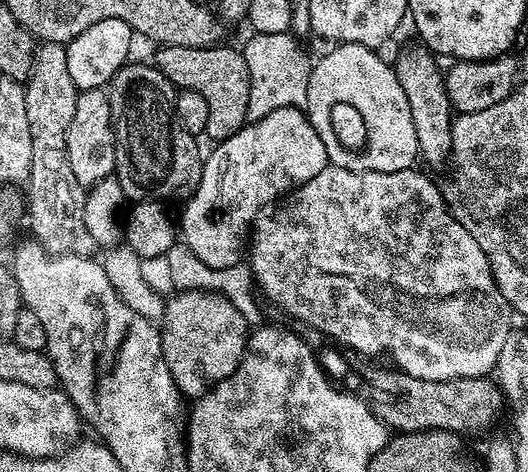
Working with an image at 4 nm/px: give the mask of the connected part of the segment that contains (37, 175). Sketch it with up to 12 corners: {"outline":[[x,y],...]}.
{"outline":[[63,43],[24,85],[28,227],[47,254],[91,257],[88,190],[66,151],[80,91]]}

